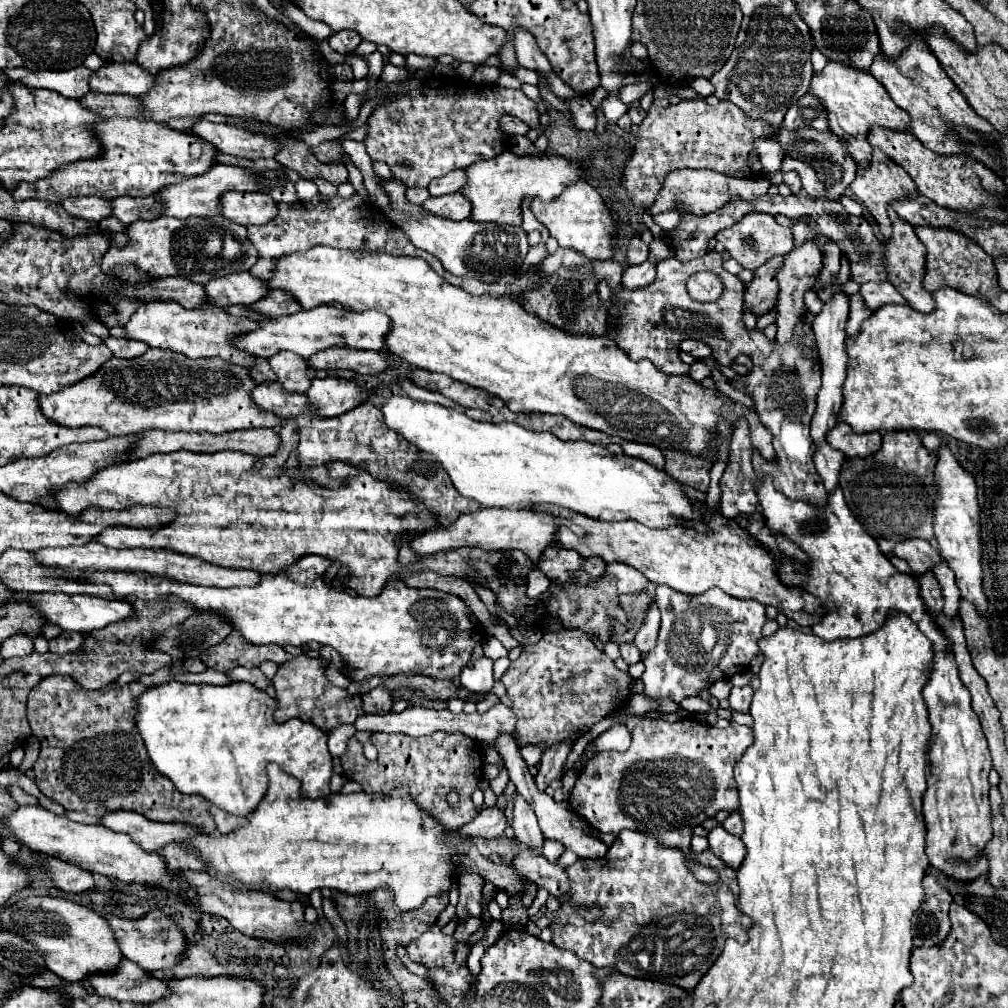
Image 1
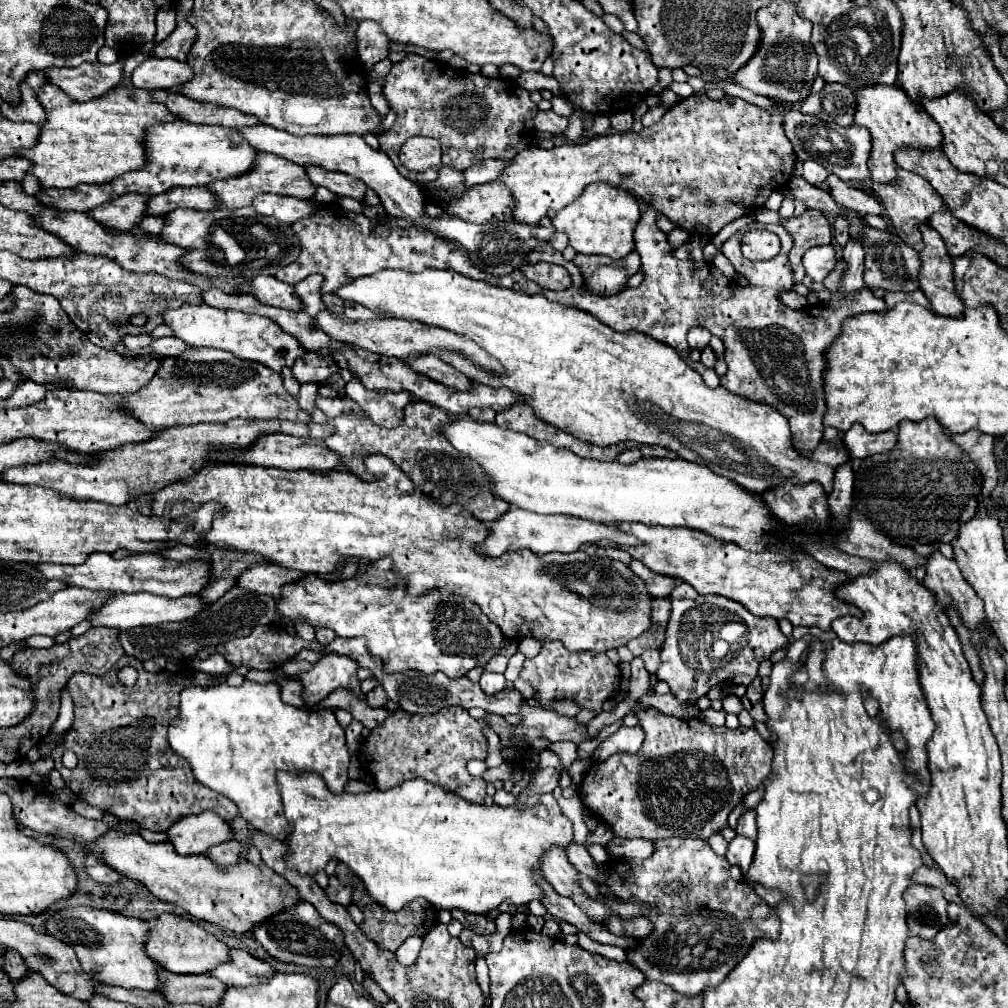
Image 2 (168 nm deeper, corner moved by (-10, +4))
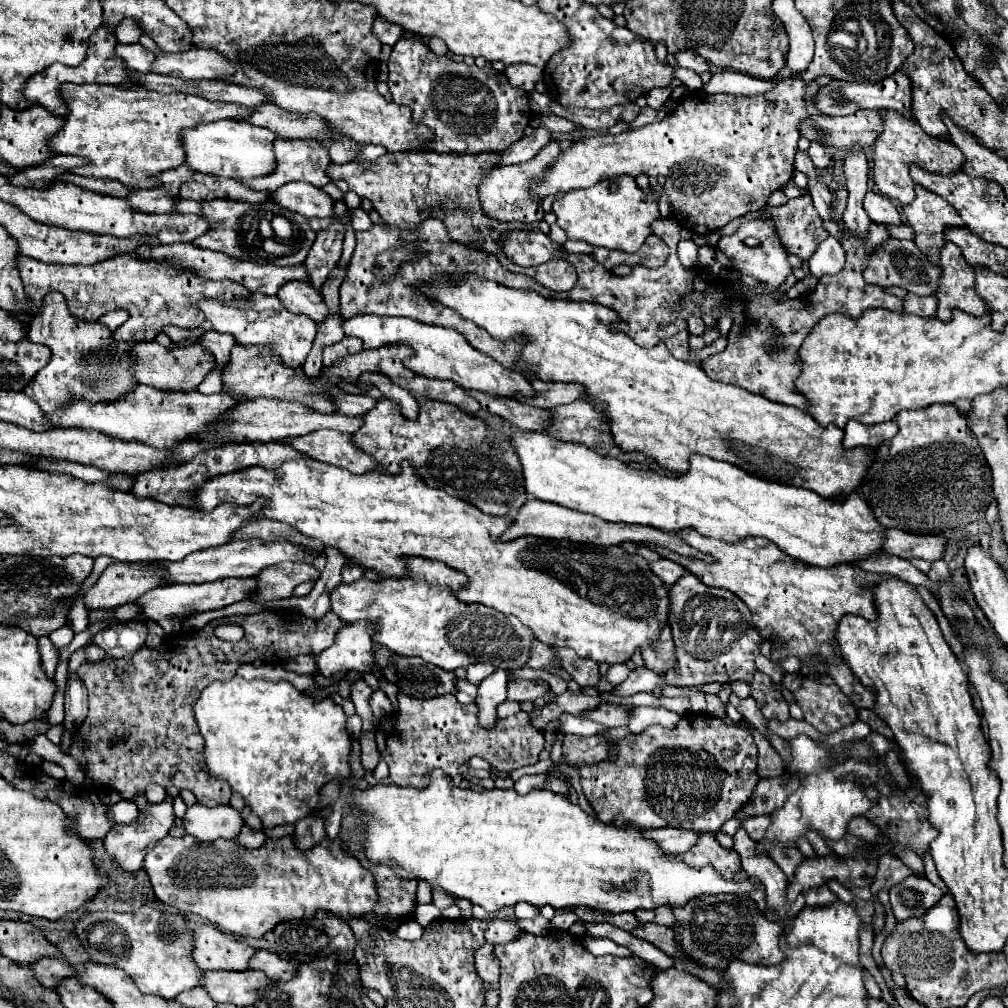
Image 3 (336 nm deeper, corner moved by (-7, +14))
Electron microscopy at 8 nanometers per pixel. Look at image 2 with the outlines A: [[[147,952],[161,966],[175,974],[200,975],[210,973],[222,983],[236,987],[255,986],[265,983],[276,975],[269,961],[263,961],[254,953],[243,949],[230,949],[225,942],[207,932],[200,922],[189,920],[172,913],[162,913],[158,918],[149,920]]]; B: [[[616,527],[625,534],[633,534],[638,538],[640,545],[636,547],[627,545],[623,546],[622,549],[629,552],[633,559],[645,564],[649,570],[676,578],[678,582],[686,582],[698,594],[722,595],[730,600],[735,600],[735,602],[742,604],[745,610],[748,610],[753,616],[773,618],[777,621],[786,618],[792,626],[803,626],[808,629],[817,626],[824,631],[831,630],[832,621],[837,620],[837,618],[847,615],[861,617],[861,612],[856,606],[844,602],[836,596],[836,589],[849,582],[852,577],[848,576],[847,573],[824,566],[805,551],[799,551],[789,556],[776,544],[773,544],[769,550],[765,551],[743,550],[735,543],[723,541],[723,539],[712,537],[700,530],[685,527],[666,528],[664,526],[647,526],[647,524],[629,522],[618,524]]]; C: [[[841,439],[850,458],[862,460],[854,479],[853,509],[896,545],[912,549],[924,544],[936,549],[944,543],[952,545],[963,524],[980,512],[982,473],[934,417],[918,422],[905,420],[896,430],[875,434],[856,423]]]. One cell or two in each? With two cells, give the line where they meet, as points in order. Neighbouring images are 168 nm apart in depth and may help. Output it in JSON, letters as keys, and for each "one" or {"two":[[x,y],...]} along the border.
{"A":{"two":[[231,949],[228,954],[228,960],[221,962],[209,972]]},"B":"one","C":{"two":[[896,430],[895,444],[891,449],[882,453],[875,453],[862,460]]}}

